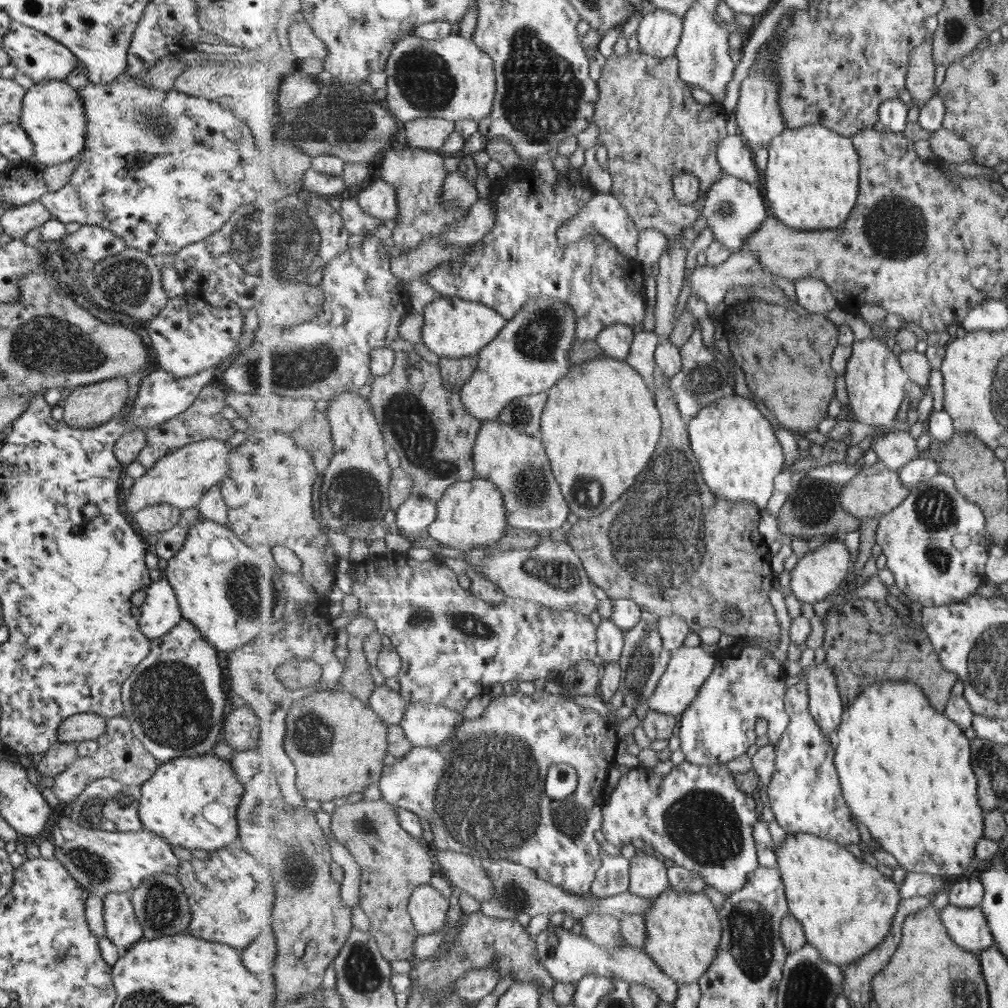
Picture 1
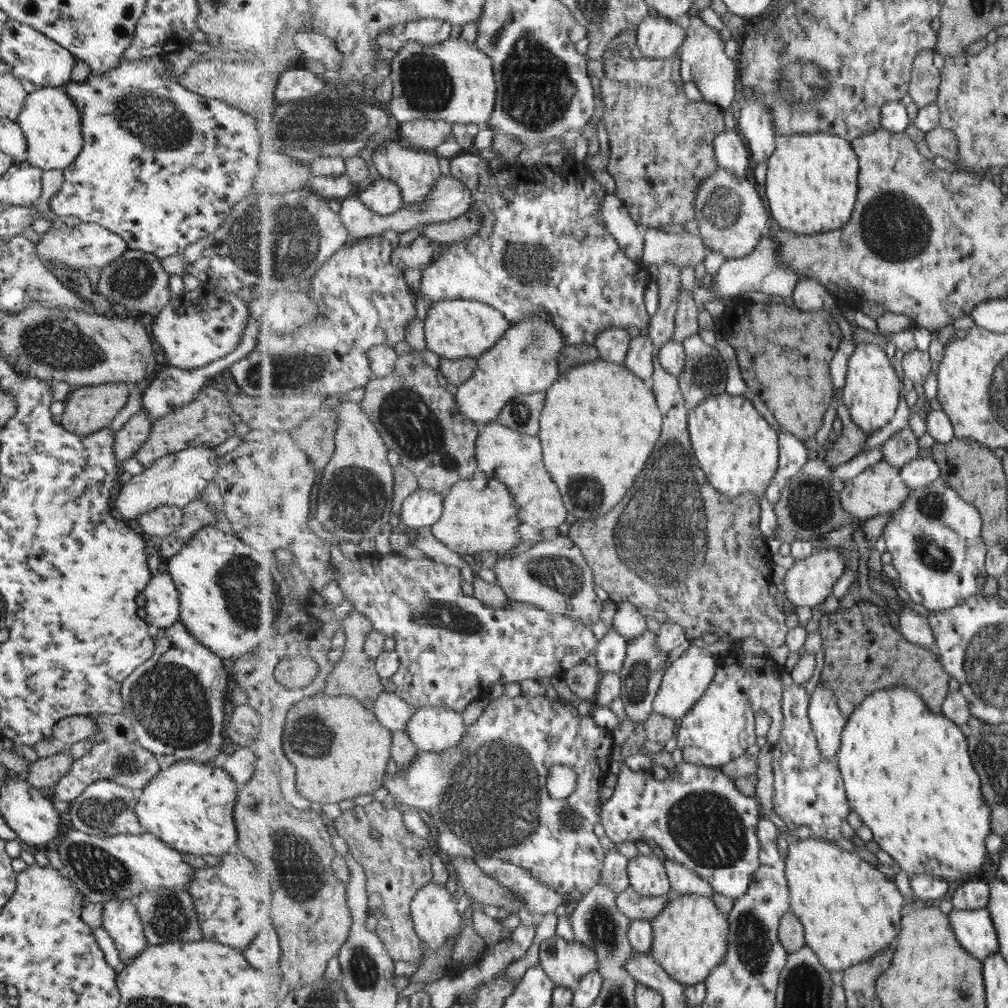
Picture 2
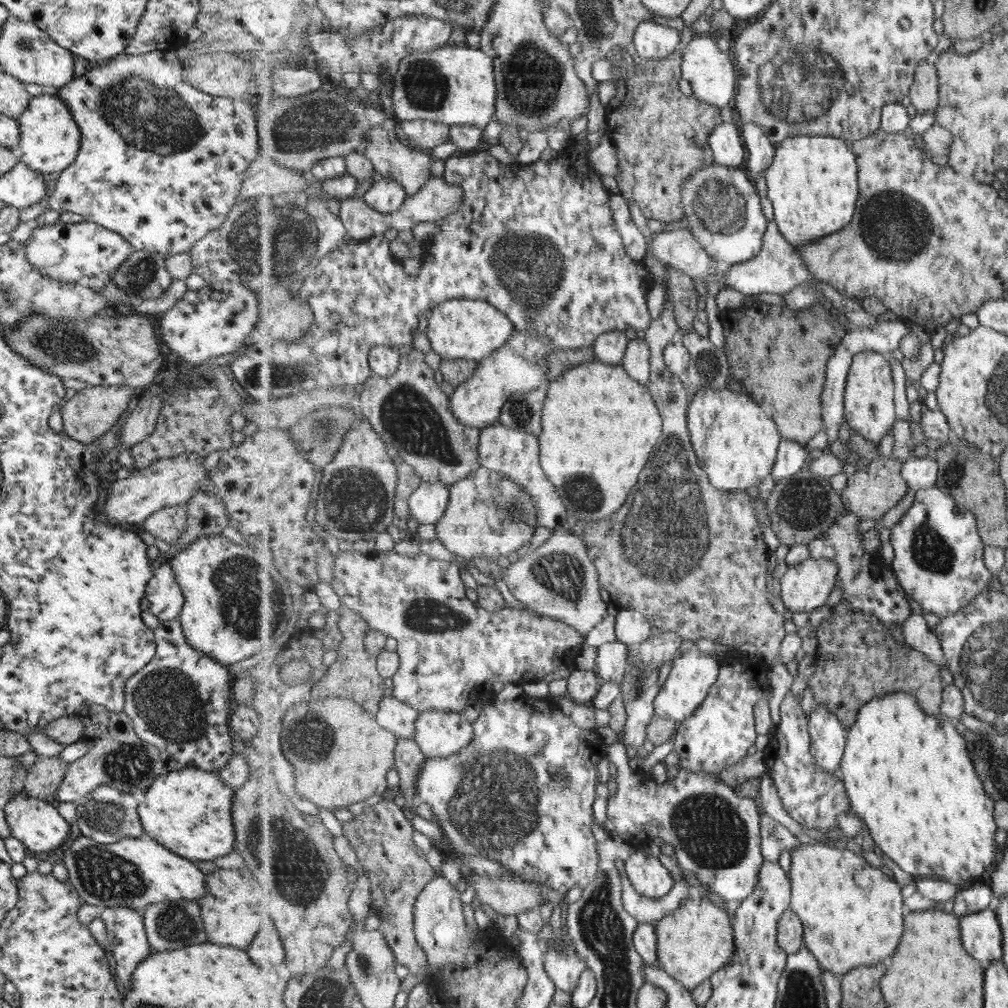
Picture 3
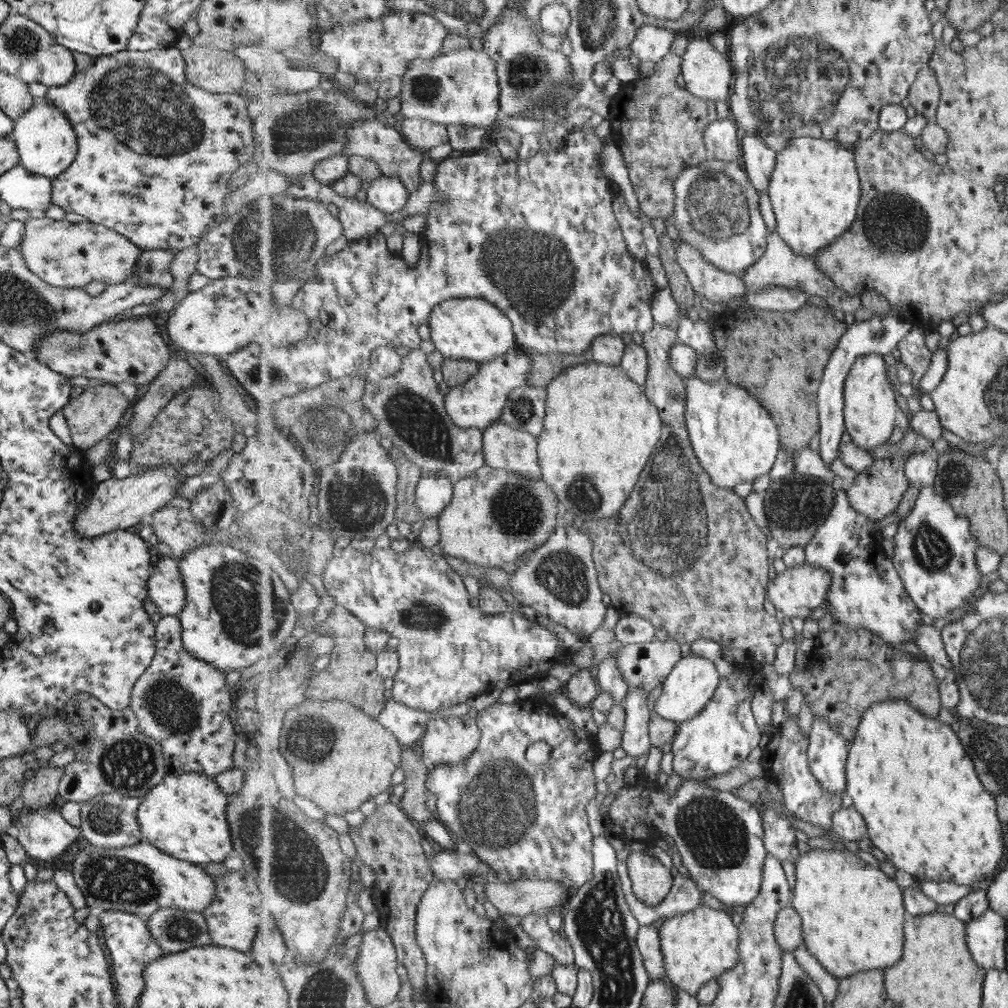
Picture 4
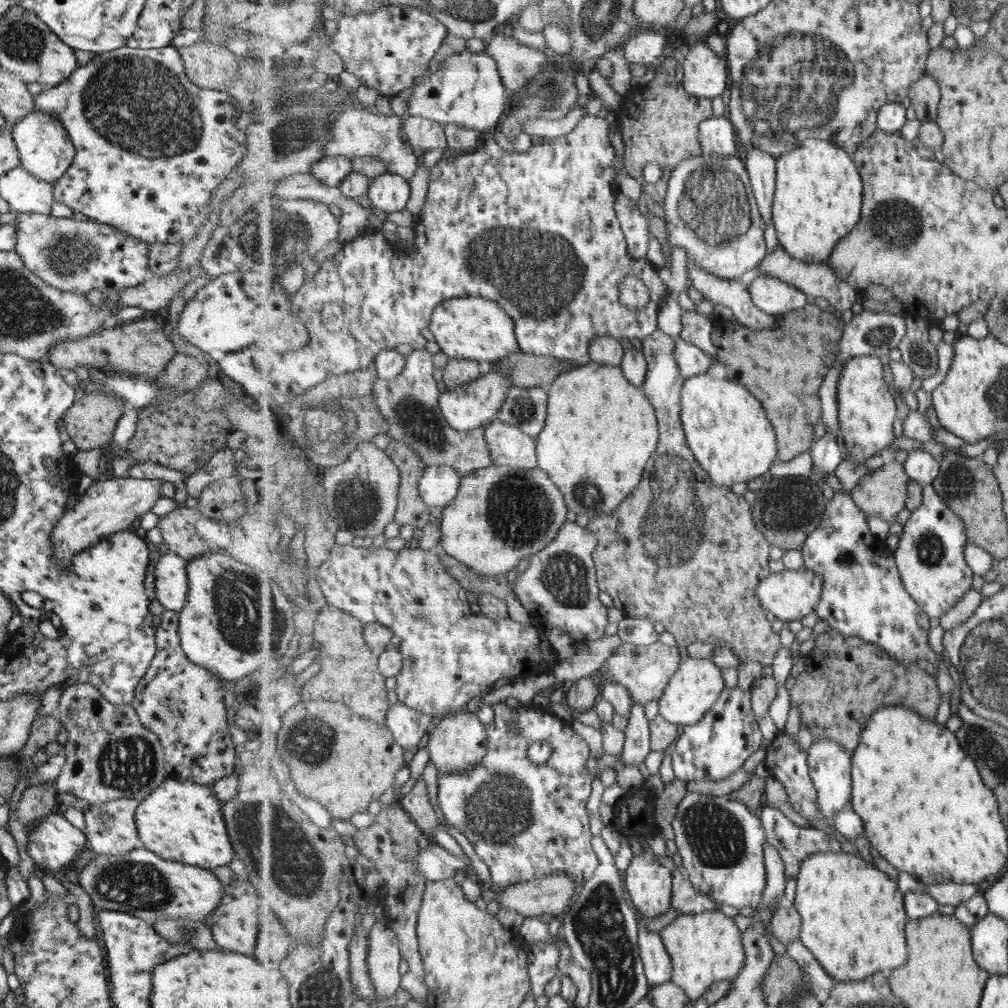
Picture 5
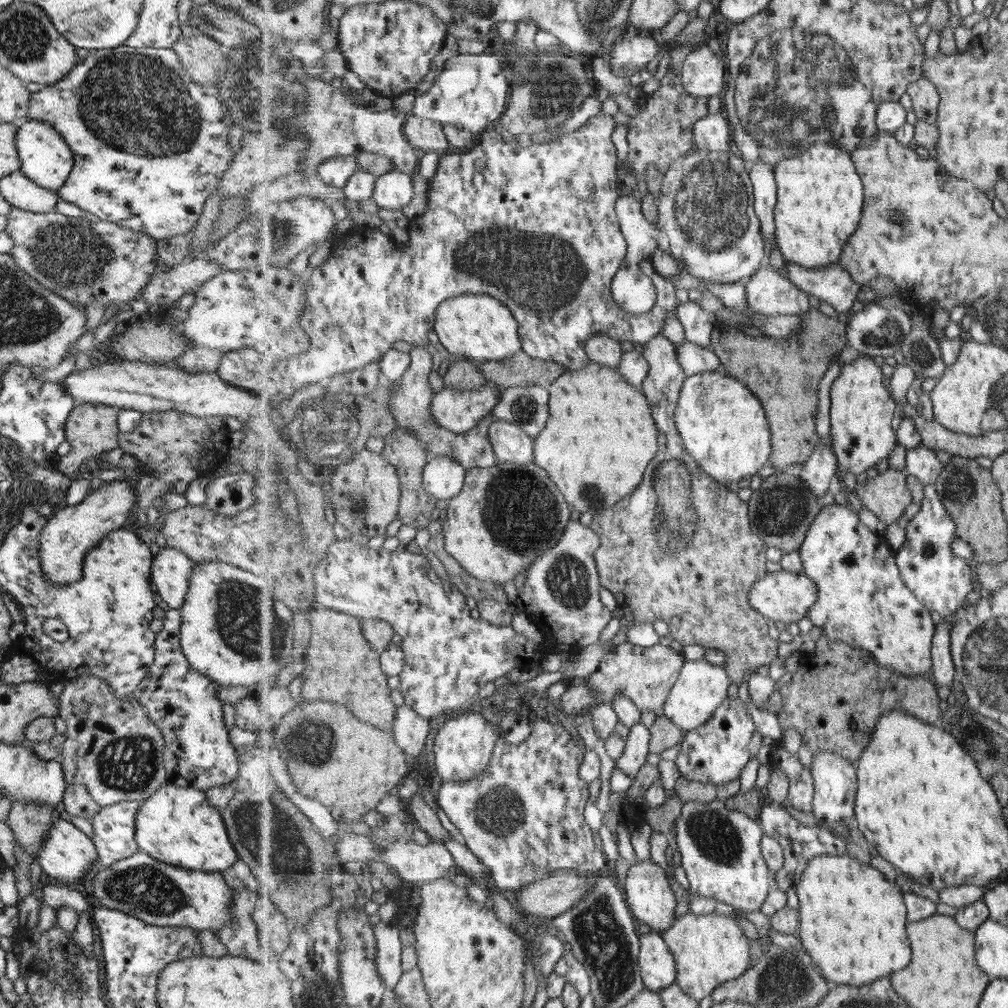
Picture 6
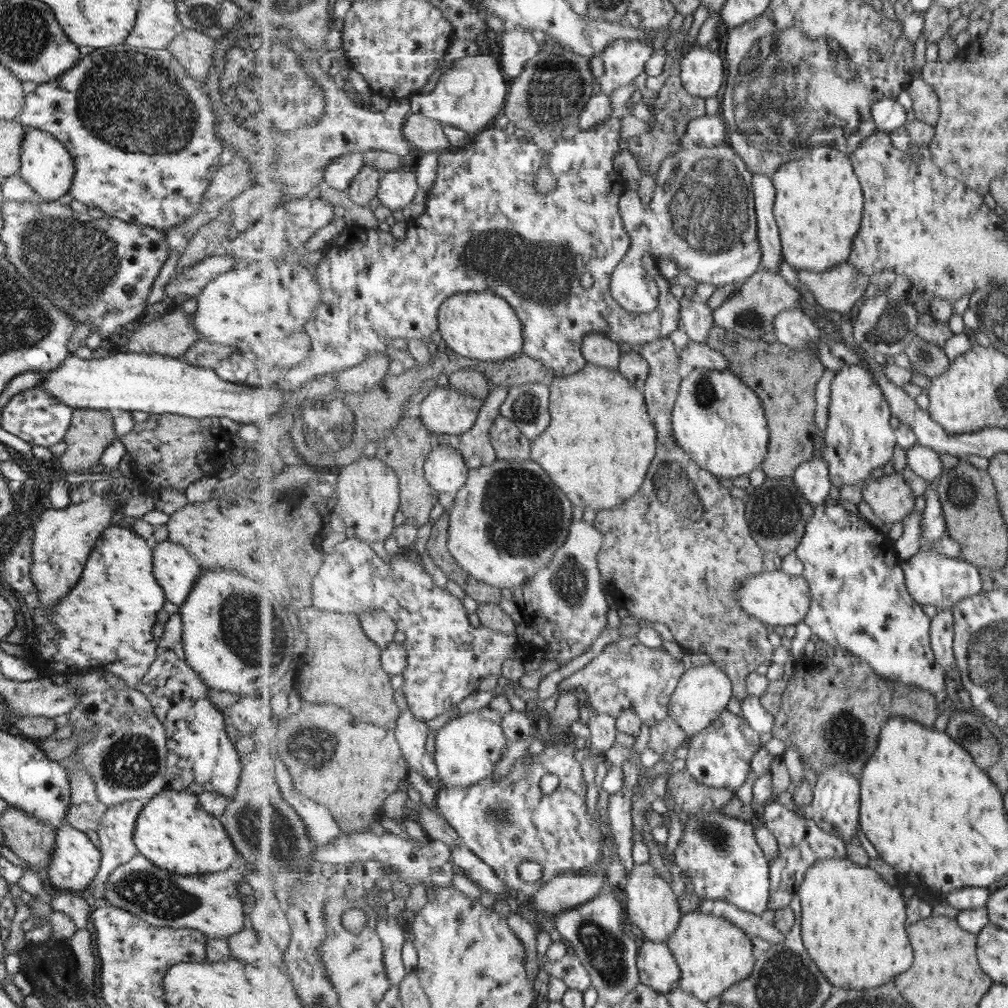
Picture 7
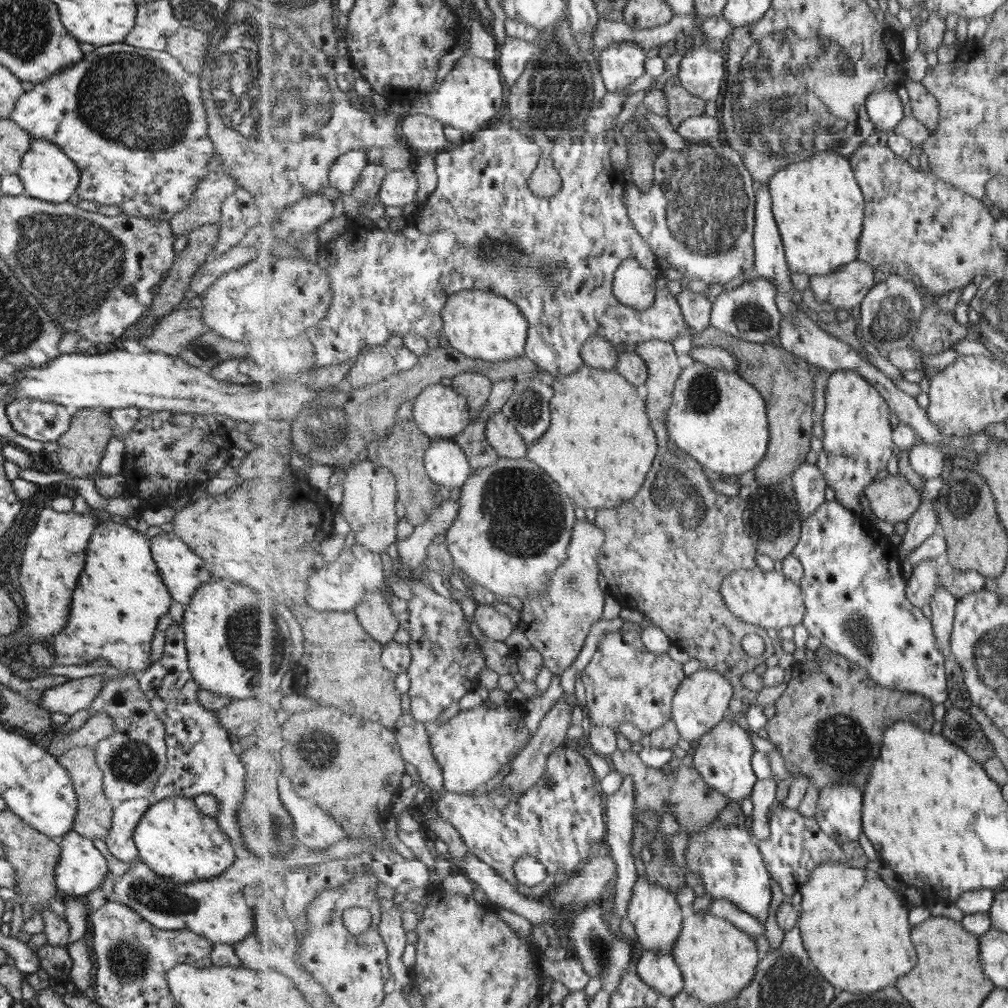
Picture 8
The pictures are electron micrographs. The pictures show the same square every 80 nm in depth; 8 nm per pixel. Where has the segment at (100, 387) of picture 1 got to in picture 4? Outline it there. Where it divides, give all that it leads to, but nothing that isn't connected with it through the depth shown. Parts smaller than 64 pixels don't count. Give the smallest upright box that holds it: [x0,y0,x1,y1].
[60,384,130,449]

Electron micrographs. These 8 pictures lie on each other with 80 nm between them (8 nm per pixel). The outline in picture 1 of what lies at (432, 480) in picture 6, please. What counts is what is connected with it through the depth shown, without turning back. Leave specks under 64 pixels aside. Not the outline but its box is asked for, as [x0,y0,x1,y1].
[395,497,439,538]

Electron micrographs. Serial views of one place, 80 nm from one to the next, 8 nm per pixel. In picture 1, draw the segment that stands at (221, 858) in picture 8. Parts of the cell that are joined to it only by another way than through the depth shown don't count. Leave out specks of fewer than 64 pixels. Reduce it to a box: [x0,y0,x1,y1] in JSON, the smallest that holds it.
[138,752,243,852]

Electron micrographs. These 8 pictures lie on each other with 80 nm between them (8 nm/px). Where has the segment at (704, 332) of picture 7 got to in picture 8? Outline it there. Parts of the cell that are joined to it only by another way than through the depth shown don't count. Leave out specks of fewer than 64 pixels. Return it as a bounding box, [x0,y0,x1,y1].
[677,286,714,332]

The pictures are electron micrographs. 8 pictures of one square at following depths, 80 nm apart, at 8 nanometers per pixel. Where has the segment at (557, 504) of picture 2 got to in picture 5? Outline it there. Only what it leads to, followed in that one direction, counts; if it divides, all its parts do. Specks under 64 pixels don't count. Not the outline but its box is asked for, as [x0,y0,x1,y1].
[483,418,539,469]

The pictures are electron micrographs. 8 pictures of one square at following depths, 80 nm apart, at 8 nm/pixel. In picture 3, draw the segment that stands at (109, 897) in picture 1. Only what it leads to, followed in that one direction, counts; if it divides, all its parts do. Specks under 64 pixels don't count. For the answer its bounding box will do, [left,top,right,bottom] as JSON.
[99,905,153,990]

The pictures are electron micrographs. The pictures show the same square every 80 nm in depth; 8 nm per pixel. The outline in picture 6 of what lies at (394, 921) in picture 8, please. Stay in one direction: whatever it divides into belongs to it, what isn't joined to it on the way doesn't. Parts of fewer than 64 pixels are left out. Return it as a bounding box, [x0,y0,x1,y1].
[375,921,404,992]

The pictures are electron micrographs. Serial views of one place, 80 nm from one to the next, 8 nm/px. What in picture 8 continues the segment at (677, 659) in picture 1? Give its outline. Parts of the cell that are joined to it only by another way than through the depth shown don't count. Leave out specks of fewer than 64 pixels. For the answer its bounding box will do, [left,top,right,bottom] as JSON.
[673,666,733,745]

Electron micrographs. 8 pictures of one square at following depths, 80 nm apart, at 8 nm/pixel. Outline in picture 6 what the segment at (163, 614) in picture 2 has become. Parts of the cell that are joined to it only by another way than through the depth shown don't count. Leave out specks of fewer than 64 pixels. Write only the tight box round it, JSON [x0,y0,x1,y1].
[151,546,195,610]

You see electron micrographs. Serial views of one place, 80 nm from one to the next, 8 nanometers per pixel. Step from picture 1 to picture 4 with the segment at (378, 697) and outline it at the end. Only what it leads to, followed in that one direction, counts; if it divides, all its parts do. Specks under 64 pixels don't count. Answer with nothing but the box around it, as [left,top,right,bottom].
[378,698,433,745]

